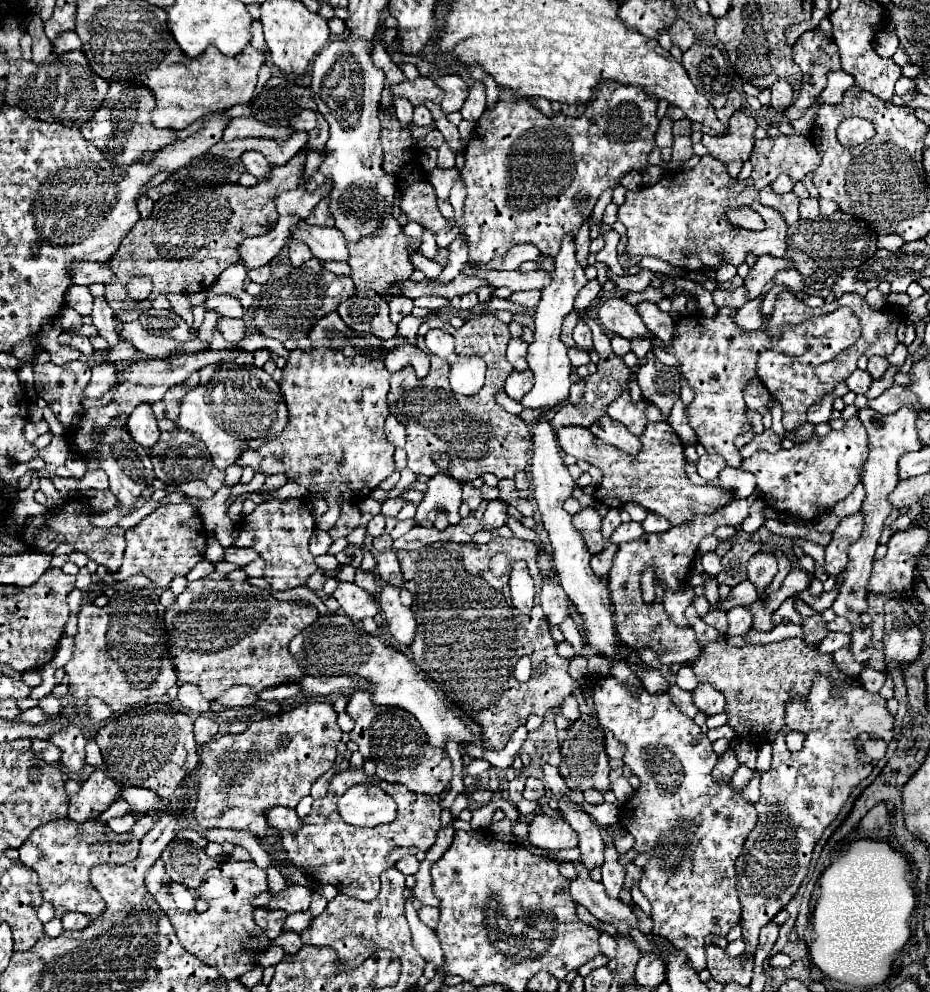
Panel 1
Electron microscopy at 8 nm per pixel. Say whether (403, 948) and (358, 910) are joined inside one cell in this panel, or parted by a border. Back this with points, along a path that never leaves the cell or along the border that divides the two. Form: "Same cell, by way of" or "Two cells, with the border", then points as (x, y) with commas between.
Same cell, by way of (378, 940), (372, 925)

